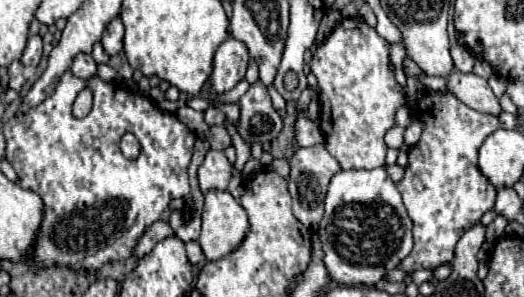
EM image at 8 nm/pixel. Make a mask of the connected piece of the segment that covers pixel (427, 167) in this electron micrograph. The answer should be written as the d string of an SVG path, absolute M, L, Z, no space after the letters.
M451 92L423 94L415 106L415 116L423 122L423 134L419 142L409 148L405 176L395 184L413 220L415 246L399 266L409 274L451 262L461 232L477 224L481 216L493 208L497 194L493 184L477 168L477 152L483 140L499 128L497 116L465 106Z

